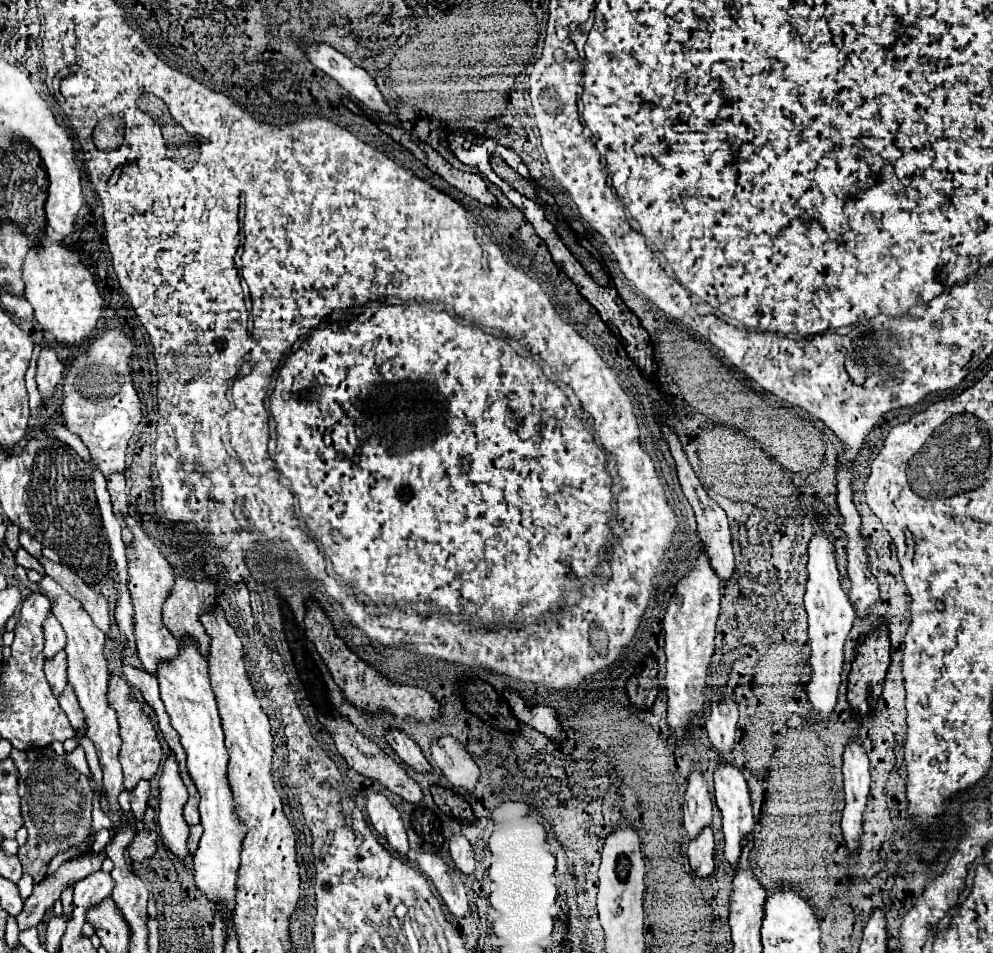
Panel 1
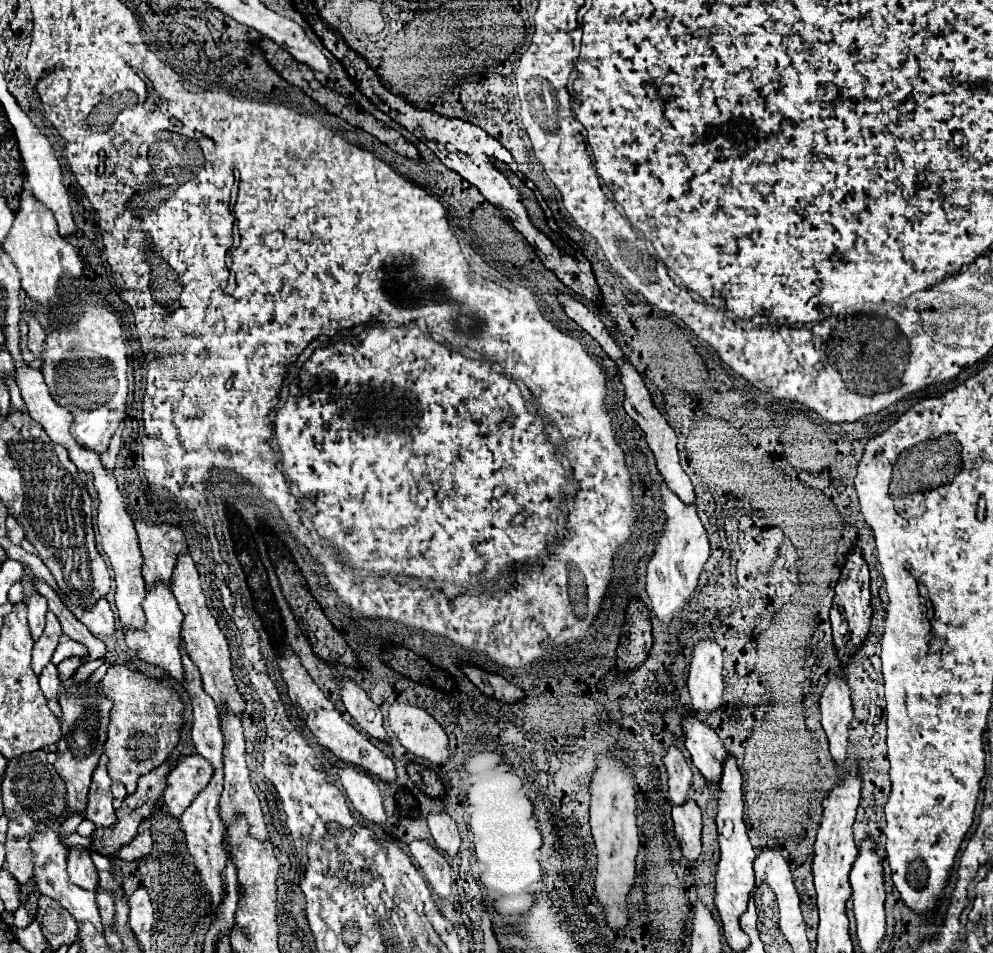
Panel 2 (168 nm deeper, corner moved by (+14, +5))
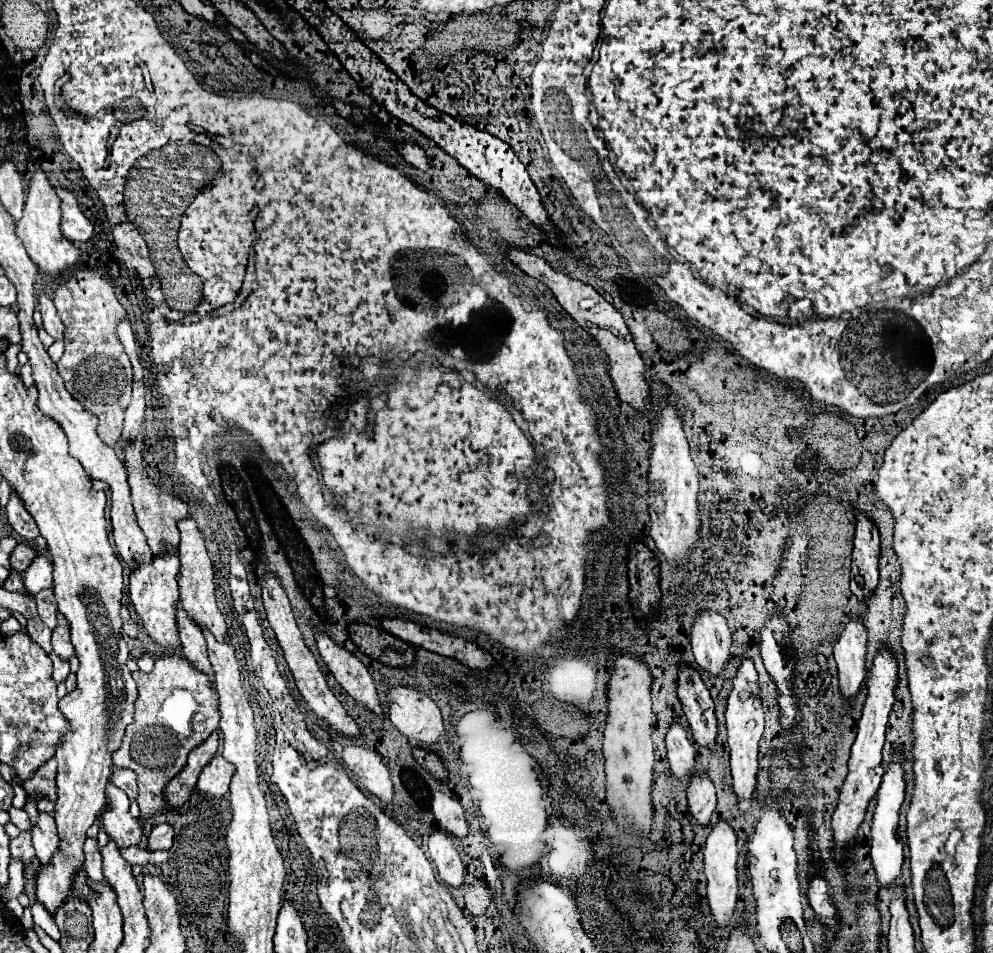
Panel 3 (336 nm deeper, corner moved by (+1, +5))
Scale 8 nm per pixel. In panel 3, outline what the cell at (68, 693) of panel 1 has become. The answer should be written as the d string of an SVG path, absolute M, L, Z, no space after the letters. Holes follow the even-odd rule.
M50 652L50 658L52 658L52 662L54 662L54 680L56 682L64 682L66 680L66 676L70 674L70 662L68 660L62 660L60 656L56 656L54 652Z

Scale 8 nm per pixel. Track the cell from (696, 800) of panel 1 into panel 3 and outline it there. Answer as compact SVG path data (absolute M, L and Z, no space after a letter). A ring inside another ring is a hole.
M674 722L666 734L666 750L668 750L670 770L674 772L674 776L678 776L680 780L688 778L694 772L696 750L686 730L678 722Z

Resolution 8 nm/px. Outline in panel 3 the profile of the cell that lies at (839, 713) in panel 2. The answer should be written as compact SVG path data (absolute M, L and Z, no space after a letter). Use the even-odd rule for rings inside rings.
M852 614L844 632L834 644L834 660L840 672L840 690L846 698L854 698L866 678L864 654L868 632L860 614Z

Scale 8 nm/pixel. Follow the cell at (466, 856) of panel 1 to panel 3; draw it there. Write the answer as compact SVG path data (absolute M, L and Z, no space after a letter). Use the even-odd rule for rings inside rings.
M434 792L430 806L432 806L432 814L436 816L438 824L446 832L450 832L452 836L456 836L460 840L468 836L468 824L466 824L466 818L464 818L464 810L454 796Z

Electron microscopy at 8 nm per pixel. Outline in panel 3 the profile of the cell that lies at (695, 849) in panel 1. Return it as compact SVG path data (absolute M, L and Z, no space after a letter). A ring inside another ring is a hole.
M698 772L692 776L688 786L688 808L698 822L710 822L716 810L716 790L706 772Z

